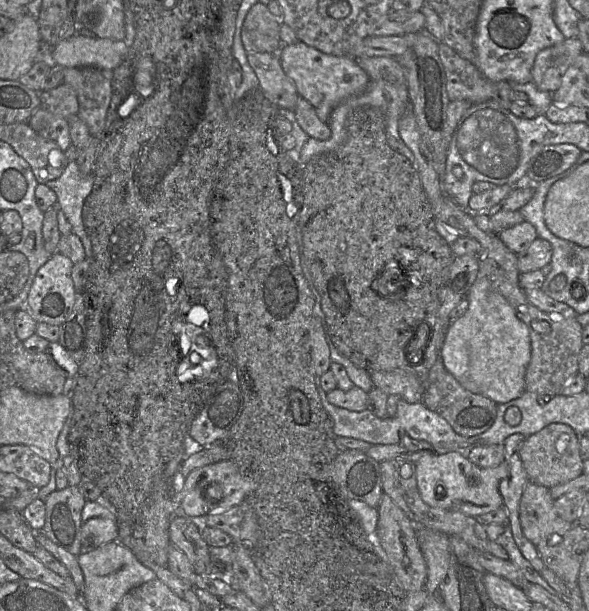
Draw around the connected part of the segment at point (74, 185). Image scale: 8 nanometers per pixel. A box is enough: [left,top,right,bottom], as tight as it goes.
[45,160,93,259]

